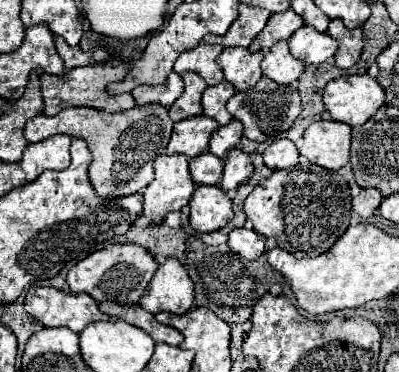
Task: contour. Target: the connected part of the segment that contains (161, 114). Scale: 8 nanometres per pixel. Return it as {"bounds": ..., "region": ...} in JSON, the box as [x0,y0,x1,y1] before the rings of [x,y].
{"bounds":[25,103,173,197],"region":[[[159,103],[133,107],[121,113],[105,113],[93,107],[67,107],[53,117],[37,115],[25,125],[25,137],[29,143],[37,143],[55,133],[83,137],[93,155],[89,177],[101,197],[121,197],[145,189],[153,181],[153,159],[165,151],[171,131],[173,121],[169,119],[169,111]]]}

